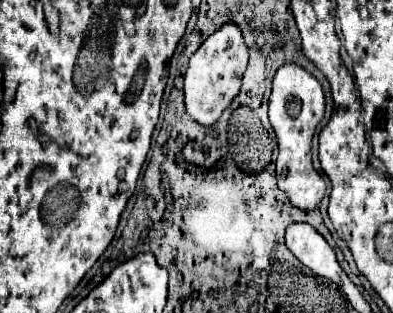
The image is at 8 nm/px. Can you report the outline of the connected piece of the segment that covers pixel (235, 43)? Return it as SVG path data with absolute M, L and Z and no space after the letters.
M224 24L212 36L208 36L202 46L192 54L188 70L184 76L184 102L186 112L202 126L212 126L228 104L240 92L240 80L248 64L248 48L242 40L238 26Z

